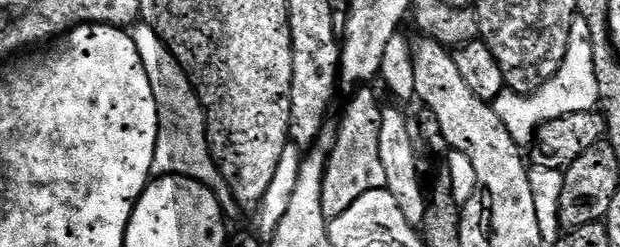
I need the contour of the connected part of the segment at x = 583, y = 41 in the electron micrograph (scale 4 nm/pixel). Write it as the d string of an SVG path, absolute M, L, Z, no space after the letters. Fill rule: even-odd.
M580 19L574 21L567 55L557 74L546 85L540 85L535 92L528 95L512 91L500 93L491 104L495 115L503 119L503 127L511 131L511 139L515 139L515 143L522 147L532 146L537 136L537 128L551 119L579 111L594 112L599 105L599 83L595 83L595 63L588 23Z

